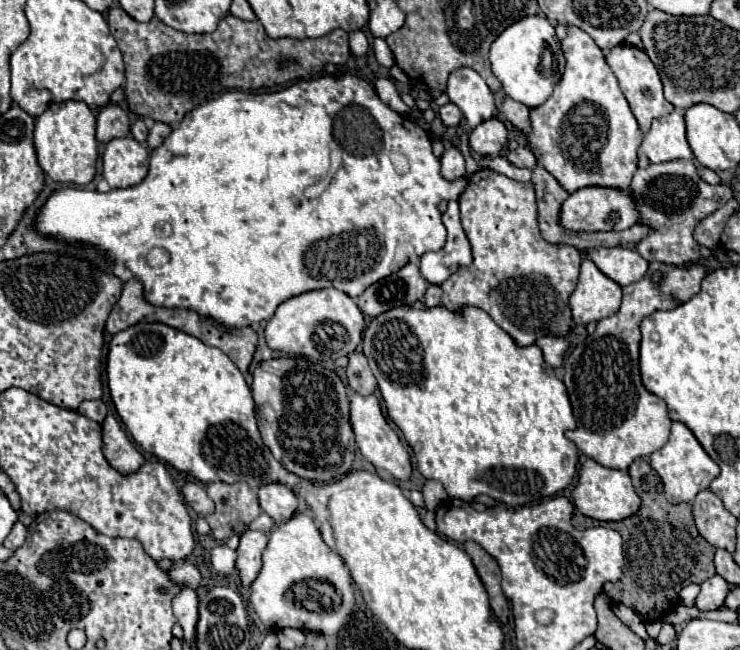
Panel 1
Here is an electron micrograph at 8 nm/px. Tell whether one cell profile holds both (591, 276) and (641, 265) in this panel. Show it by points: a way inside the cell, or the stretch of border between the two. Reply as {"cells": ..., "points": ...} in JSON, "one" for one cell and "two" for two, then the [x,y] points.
{"cells":"two","points":[[582,258],[593,260],[593,263],[609,279],[613,279],[622,288]]}

